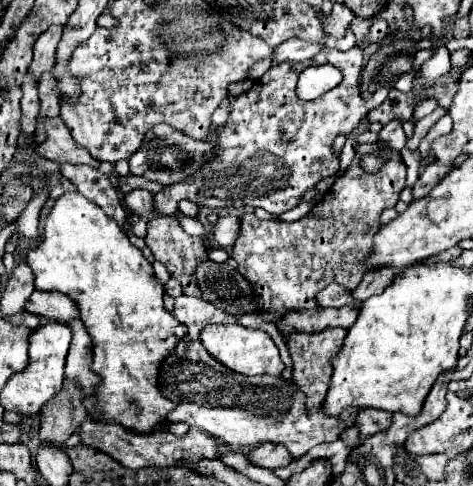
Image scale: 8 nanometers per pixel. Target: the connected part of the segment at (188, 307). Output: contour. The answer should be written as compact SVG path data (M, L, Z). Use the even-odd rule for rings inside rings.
M186 295L176 299L174 317L188 327L186 341L196 341L200 337L200 331L208 323L222 323L222 325L226 325L226 323L234 323L236 321L236 317L232 317L232 313L220 311L220 309L216 309L212 303L208 303L204 299L186 297Z

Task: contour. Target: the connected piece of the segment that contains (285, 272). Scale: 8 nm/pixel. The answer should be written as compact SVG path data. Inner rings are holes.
M376 143L356 145L354 157L358 159L350 163L344 175L338 177L332 189L322 197L320 203L312 207L306 217L294 223L284 223L278 219L262 221L254 213L246 213L242 217L242 233L232 247L232 257L238 261L238 271L242 273L242 277L246 277L246 281L252 285L260 309L272 309L272 313L288 313L288 309L316 309L316 295L326 285L336 281L348 291L354 291L358 287L364 275L364 257L372 253L372 239L374 233L380 229L380 213L386 207L394 207L400 191L406 187L406 165L398 151L384 149L390 159L378 173L372 175L360 167L360 157L364 157L366 153L382 153L382 149Z

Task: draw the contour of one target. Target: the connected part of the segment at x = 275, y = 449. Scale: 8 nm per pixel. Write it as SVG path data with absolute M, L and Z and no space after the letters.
M264 443L256 447L252 453L248 453L248 457L254 465L264 467L264 469L286 467L294 459L284 445L276 445L276 443Z

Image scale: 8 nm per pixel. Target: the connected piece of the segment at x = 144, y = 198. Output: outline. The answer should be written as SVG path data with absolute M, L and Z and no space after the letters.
M132 189L130 193L124 195L124 201L140 217L146 217L146 219L158 217L158 213L152 209L152 193L146 189Z

